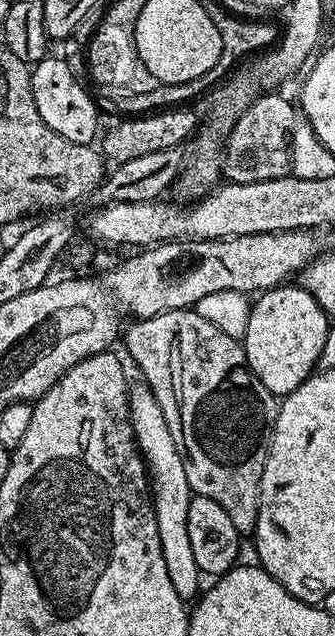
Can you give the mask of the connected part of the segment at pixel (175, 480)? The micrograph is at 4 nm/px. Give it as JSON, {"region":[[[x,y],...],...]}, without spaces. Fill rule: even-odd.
{"region":[[[144,381],[134,382],[129,388],[129,420],[137,448],[145,461],[145,470],[149,473],[155,521],[159,525],[159,545],[163,545],[163,562],[167,565],[171,585],[181,599],[196,600],[203,587],[203,576],[199,565],[195,565],[191,541],[187,538],[187,509],[191,498],[187,472],[183,469],[183,457],[175,445],[175,437],[171,437],[171,429],[167,429],[163,409],[159,409],[155,393]]]}

